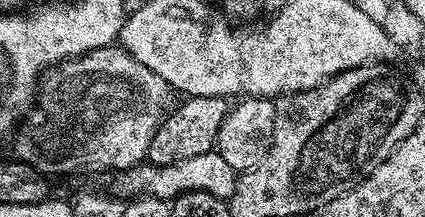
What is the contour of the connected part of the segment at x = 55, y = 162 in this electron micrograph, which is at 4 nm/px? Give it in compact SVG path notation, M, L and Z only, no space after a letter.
M121 44L105 45L99 49L94 49L90 53L84 53L80 57L71 57L57 65L55 65L58 73L47 72L41 78L40 88L36 93L36 104L29 110L28 121L30 117L30 125L23 124L17 130L22 136L22 155L24 163L28 163L37 173L43 175L51 175L50 173L72 173L79 166L82 167L100 167L102 169L116 169L115 171L123 171L139 164L145 158L148 147L152 143L152 135L156 135L156 131L162 126L163 119L172 108L172 90L166 84L164 79L160 79L160 75L156 75L148 67L144 67L144 63L140 63L130 52L123 49Z

